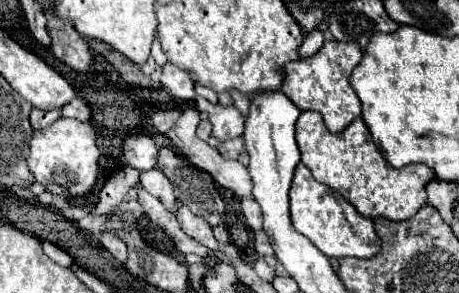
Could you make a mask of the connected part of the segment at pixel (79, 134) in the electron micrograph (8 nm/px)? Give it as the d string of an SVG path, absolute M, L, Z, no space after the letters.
M61 117L47 129L35 131L31 139L31 153L27 157L29 169L39 183L43 183L53 195L83 197L91 191L99 175L99 149L97 137L89 123Z

